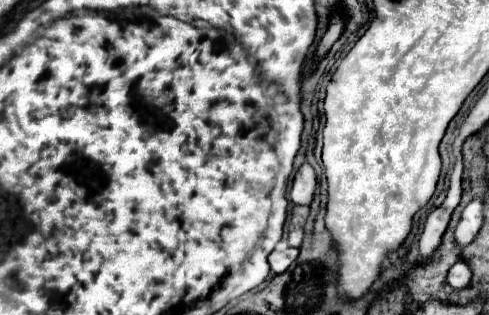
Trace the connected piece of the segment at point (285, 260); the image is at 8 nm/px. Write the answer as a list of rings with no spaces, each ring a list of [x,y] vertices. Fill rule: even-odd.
[[[286,248],[286,250],[282,250],[282,252],[272,252],[270,256],[268,256],[268,264],[270,264],[270,270],[274,272],[274,274],[282,274],[294,260],[298,258],[298,248]]]

